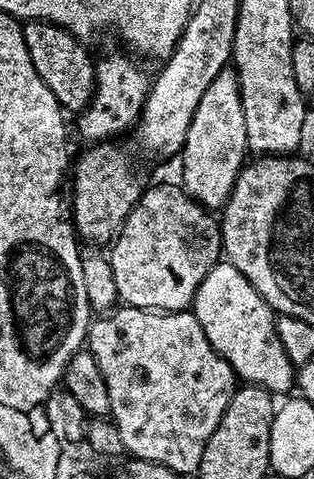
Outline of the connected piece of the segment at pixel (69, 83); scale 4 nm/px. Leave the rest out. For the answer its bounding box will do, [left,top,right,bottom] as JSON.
[23,19,96,113]

